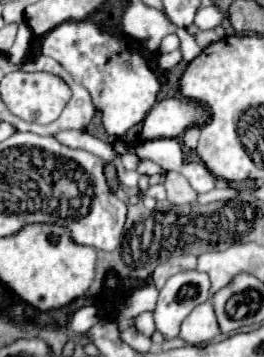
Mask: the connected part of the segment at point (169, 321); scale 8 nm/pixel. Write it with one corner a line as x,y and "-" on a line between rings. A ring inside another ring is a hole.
189,270
171,276
161,288
157,308
153,312
157,330
165,340
177,338
185,316
205,300
209,300
209,276
205,276
205,272

